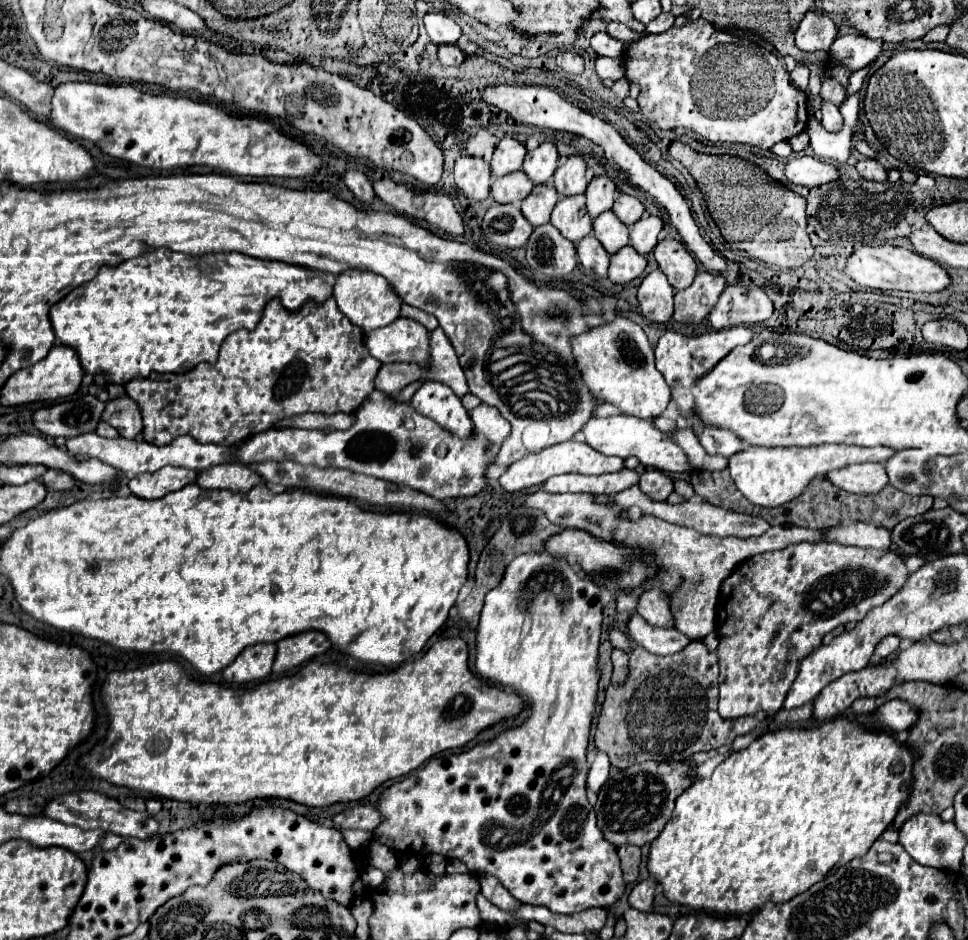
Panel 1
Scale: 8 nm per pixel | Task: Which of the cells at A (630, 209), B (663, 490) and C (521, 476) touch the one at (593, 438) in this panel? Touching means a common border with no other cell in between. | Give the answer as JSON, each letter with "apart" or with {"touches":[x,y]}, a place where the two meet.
{"A":"apart","B":{"touches":[657,469]},"C":{"touches":[601,452]}}

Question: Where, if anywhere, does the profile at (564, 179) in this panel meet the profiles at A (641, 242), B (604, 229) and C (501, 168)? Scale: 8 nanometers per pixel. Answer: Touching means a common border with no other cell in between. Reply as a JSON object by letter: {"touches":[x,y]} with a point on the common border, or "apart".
{"A":"apart","B":"apart","C":"apart"}

